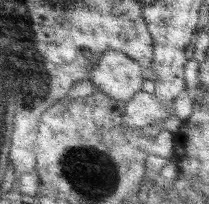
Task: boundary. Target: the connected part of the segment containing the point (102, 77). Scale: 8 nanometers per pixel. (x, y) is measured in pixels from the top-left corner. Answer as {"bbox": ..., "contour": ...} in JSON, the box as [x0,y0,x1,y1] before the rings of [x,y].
{"bbox":[87,49,147,102],"contour":[[[112,49],[102,53],[94,62],[87,79],[96,86],[98,92],[126,102],[142,91],[142,81],[147,73],[147,67],[141,66],[140,62]]]}

